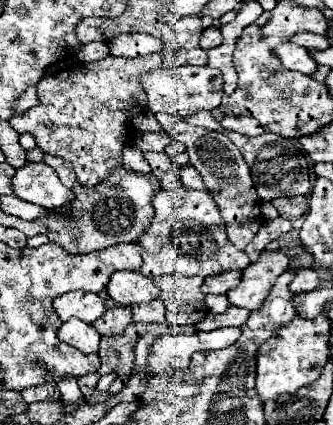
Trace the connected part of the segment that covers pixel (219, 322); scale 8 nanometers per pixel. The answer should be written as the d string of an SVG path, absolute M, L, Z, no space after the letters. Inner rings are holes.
M229 306L223 314L219 316L211 316L207 314L197 326L199 330L211 330L213 328L225 328L225 326L243 326L249 318L249 310L243 310L243 308L237 308L237 306Z

